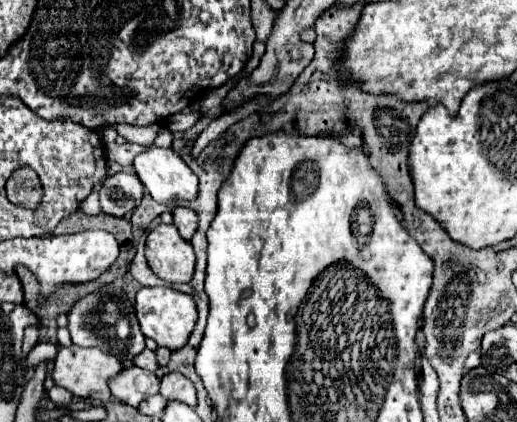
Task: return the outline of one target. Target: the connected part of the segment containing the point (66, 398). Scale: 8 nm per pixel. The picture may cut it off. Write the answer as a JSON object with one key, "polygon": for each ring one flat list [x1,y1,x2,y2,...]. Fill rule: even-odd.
{"polygon":[[61,387,51,389,51,391,49,391,49,397,51,397,51,401,53,401,55,405,67,405,67,403,71,403,71,399,73,399,73,395,71,395,67,389,61,389]]}

